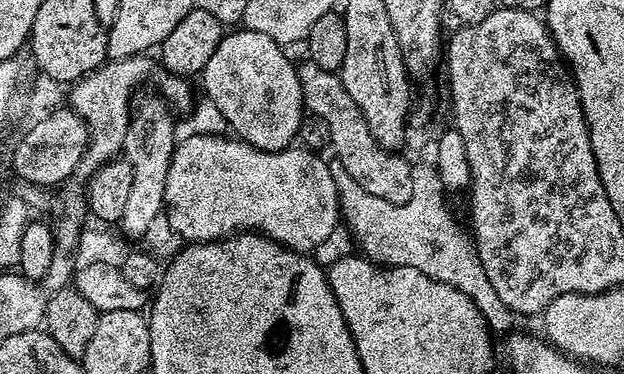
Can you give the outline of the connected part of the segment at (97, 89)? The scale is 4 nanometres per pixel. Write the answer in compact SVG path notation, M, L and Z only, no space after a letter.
M139 55L115 61L107 60L105 65L101 65L87 77L82 77L69 86L69 108L86 120L90 132L90 144L87 145L78 164L76 172L78 177L90 178L94 172L103 165L113 162L122 153L122 136L126 134L130 122L132 98L143 88L141 85L153 75L154 65L156 69L155 58L154 61L152 58L150 55Z

